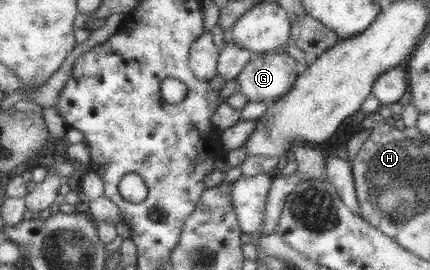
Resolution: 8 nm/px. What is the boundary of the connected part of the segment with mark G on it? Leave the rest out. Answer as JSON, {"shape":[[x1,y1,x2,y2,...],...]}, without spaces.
{"shape":[[273,52,265,56,255,54,235,77,236,92,245,95,247,101,263,101,267,106,270,106,291,88,301,68,286,52,282,54]]}

